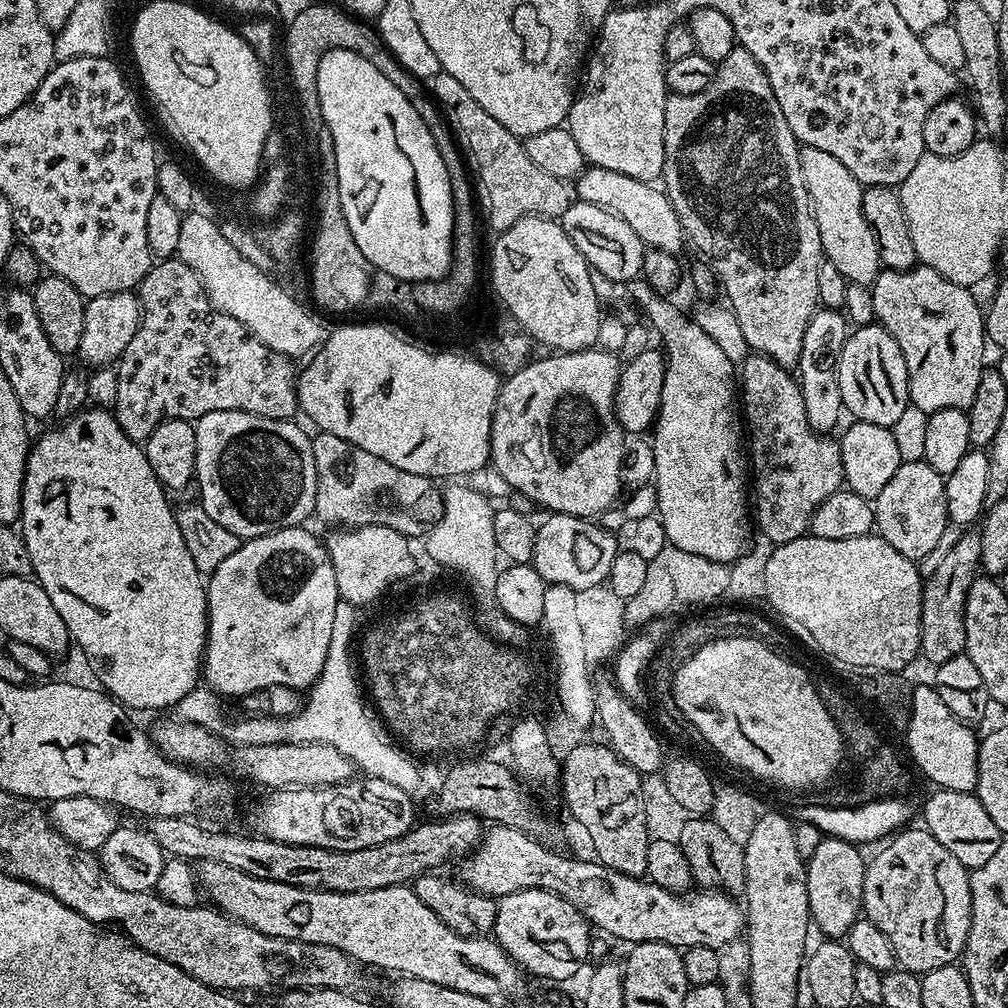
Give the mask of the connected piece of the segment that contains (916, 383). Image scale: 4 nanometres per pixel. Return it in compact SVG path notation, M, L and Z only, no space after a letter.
M917 266L905 272L881 271L870 285L874 298L874 314L878 323L898 342L906 358L908 399L918 410L931 414L938 410L963 408L967 410L978 394L978 378L986 367L984 348L984 312L976 305L969 289L947 280L938 270Z

